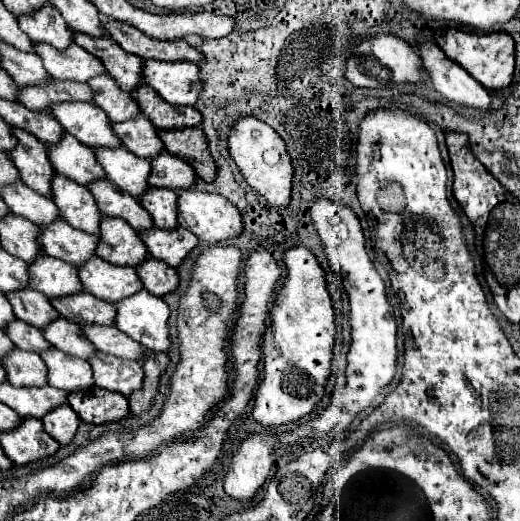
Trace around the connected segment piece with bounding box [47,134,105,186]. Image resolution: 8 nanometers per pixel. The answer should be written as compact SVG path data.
M65 134L63 140L49 148L49 160L57 174L63 174L65 178L89 186L91 182L97 182L105 178L105 172L101 170L93 148L87 148L85 144L77 142L71 134Z

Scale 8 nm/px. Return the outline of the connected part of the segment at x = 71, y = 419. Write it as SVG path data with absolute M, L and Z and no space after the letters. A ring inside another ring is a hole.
M69 404L57 406L57 408L51 410L41 422L43 422L43 426L45 426L45 432L47 432L51 438L55 438L61 446L67 446L67 444L73 440L77 428L79 428L79 424L81 424L79 416L71 410Z

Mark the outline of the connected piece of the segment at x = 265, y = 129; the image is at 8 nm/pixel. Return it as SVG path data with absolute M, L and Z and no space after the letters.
M241 118L229 136L229 154L245 176L247 184L257 190L271 206L285 208L291 202L291 182L293 182L293 164L287 152L283 138L265 122L257 118Z

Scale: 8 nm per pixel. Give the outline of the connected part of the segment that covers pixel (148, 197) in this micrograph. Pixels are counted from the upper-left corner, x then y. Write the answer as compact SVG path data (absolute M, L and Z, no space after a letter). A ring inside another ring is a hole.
M151 188L141 196L141 204L151 214L153 224L163 230L175 230L177 222L177 194L167 188Z

